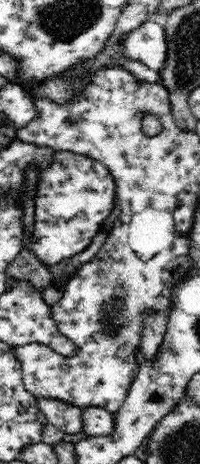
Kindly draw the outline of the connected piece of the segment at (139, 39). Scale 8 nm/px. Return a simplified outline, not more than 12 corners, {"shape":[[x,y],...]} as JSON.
{"shape":[[146,20],[122,36],[123,60],[167,64],[164,26]]}

